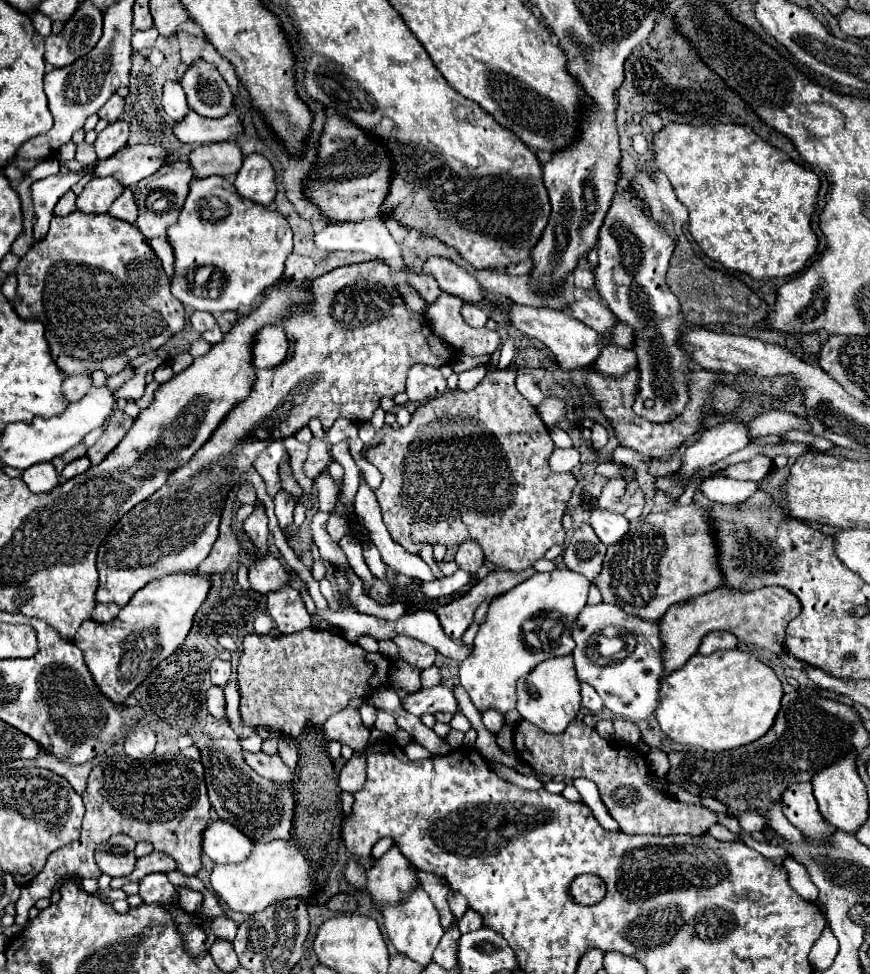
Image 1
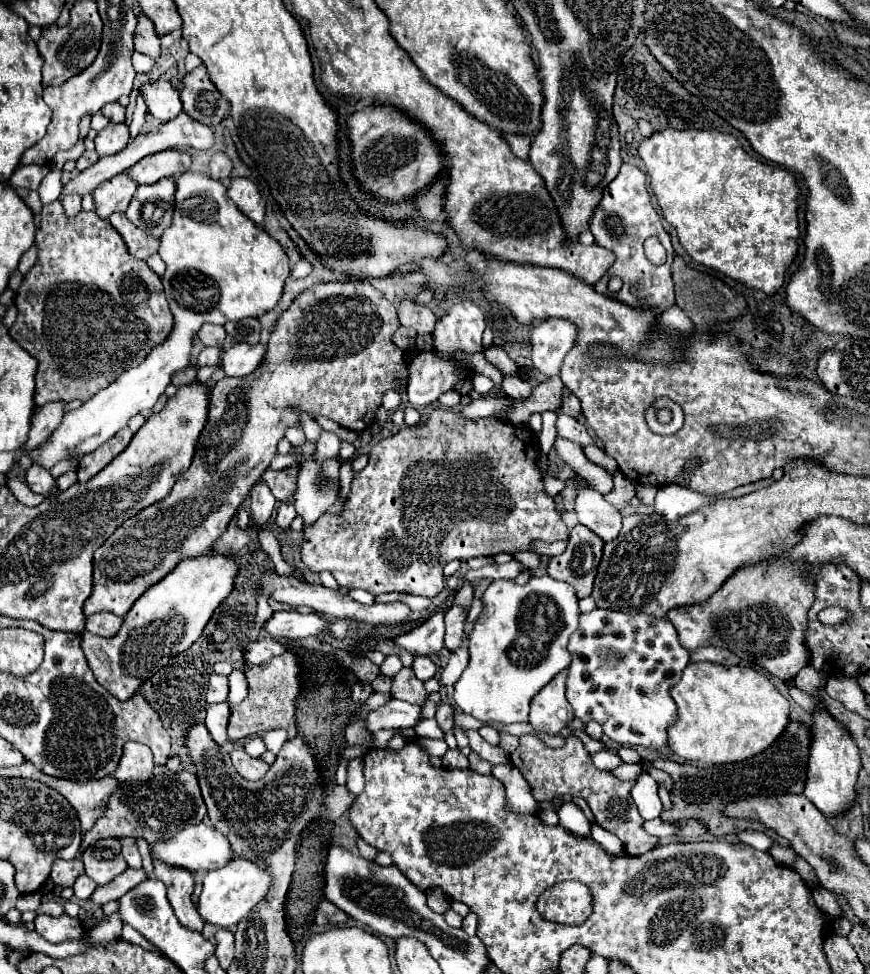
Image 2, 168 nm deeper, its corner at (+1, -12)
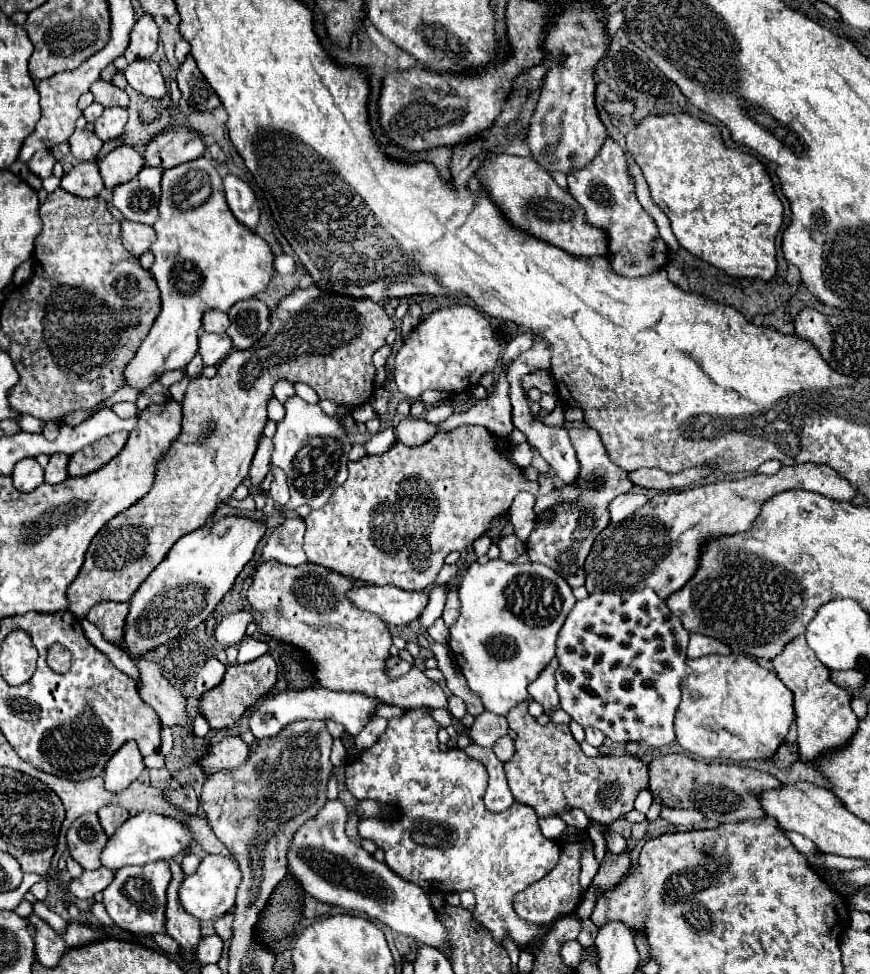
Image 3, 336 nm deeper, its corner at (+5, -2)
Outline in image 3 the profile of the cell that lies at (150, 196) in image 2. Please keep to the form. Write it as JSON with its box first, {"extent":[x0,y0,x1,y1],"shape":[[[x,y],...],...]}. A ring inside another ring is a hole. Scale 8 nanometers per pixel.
{"extent":[111,167,161,225],"shape":[[[143,167],[131,181],[119,185],[111,201],[129,221],[153,225],[159,219],[159,197],[161,197],[161,175],[159,167]]]}

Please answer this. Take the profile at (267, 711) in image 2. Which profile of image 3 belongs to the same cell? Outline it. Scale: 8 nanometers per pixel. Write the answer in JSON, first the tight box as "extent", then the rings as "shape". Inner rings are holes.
{"extent":[199,653,277,729],"shape":[[[267,653],[251,663],[229,667],[223,677],[223,683],[219,683],[219,687],[215,687],[215,691],[209,691],[207,695],[201,697],[199,711],[203,711],[203,715],[207,715],[207,721],[211,723],[213,729],[233,727],[245,715],[247,709],[251,709],[265,693],[269,693],[275,687],[275,683],[277,683],[277,663]]]}

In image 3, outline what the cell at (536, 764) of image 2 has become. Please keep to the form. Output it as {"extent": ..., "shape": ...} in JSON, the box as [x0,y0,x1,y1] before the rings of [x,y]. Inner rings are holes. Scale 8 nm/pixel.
{"extent":[505,701,647,825],"shape":[[[527,701],[507,713],[509,727],[517,733],[515,755],[505,763],[505,773],[513,797],[531,805],[539,817],[555,815],[565,807],[579,807],[589,819],[603,825],[619,821],[633,809],[639,789],[647,787],[647,765],[637,757],[587,757],[573,739],[569,725],[539,725],[527,713]]]}

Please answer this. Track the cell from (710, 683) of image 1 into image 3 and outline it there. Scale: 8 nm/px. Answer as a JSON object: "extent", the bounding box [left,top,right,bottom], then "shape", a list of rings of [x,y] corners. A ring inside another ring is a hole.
{"extent":[675,655,793,761],"shape":[[[705,655],[687,659],[687,675],[681,679],[681,703],[675,715],[677,743],[701,759],[751,761],[767,759],[785,741],[789,725],[793,723],[793,693],[777,679],[777,675],[761,667],[755,659],[739,655]]]}

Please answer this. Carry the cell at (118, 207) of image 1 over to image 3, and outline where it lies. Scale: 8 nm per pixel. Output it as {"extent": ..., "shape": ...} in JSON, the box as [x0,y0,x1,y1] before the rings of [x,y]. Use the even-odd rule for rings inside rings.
{"extent":[121,221,155,257],"shape":[[[121,221],[121,241],[131,255],[139,257],[155,241],[155,231],[151,225],[143,225],[135,221]]]}

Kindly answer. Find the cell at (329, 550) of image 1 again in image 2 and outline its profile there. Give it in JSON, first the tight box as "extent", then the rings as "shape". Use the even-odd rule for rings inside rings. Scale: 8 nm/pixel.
{"extent":[291,441,341,525],"shape":[[[305,441],[301,447],[293,447],[291,455],[295,455],[297,461],[297,489],[293,493],[293,505],[297,513],[305,519],[305,525],[315,523],[323,513],[329,511],[329,507],[337,501],[341,483],[339,483],[339,457],[329,457],[325,461],[315,461],[315,441]]]}

